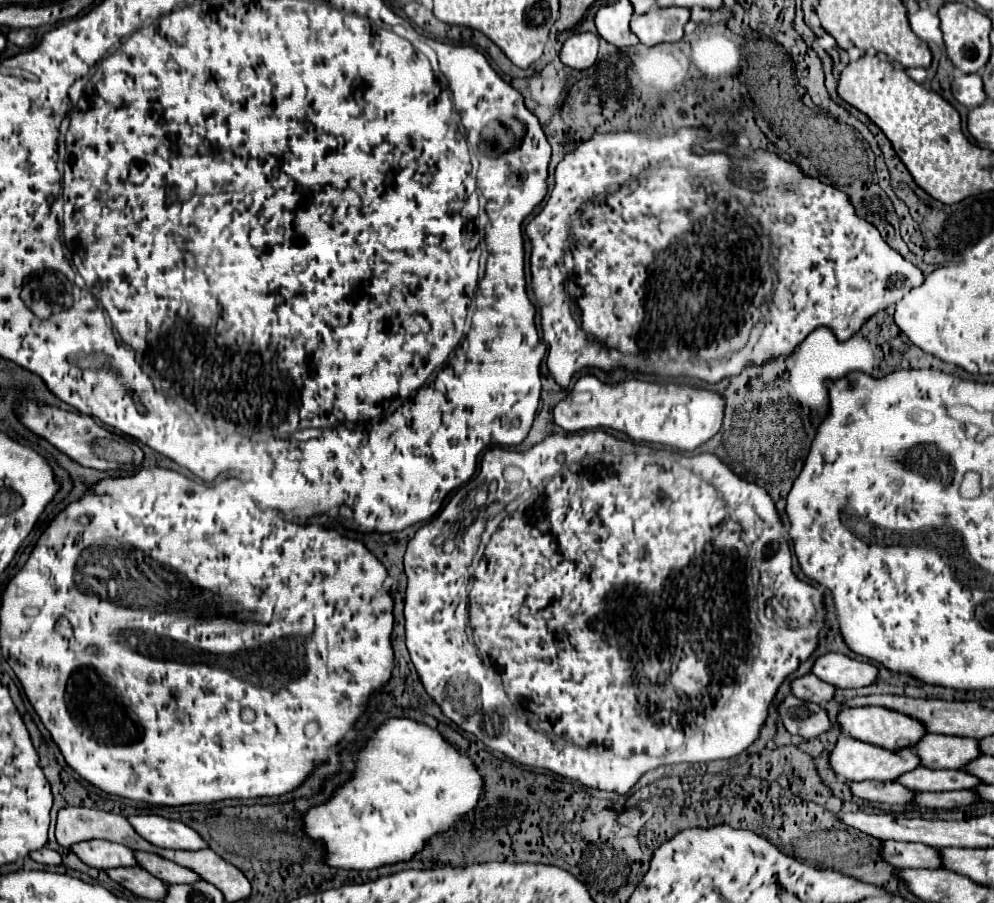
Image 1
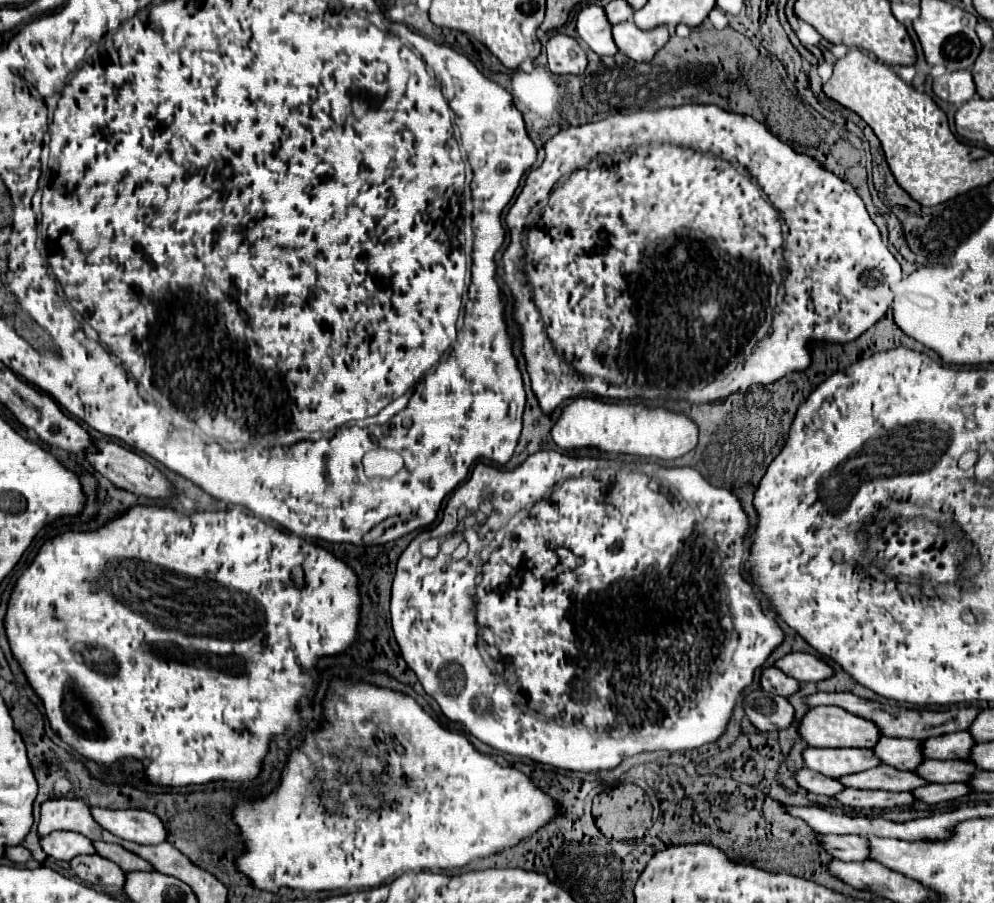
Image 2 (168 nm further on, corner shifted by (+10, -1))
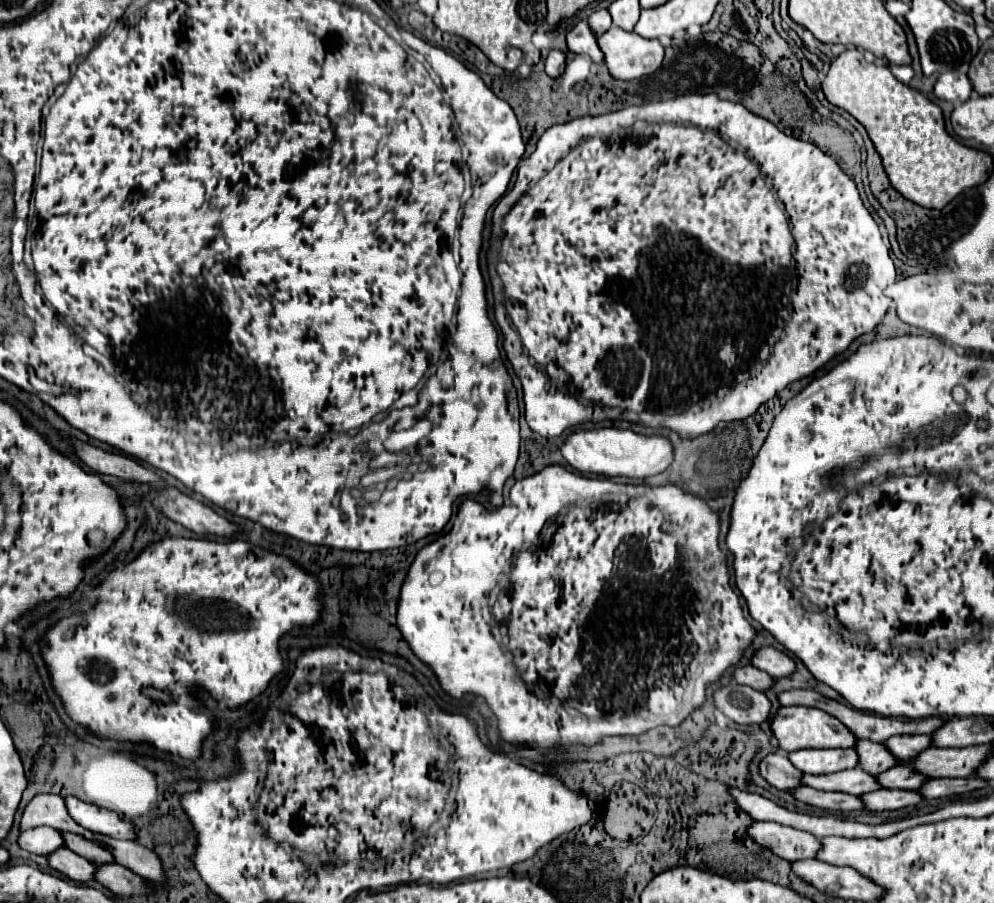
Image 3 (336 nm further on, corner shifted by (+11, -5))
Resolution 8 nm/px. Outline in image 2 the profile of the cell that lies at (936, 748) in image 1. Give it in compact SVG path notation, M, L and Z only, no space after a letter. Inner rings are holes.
M880 738L874 754L882 760L882 764L894 766L898 770L916 770L920 762L924 762L922 754L918 754L918 740L908 738Z

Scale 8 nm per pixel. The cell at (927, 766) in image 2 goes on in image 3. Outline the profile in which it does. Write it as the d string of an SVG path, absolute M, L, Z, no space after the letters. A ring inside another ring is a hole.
M893 766L891 770L885 770L885 774L877 774L875 778L877 782L881 782L883 788L897 790L917 790L927 780L923 774L917 774L907 766Z

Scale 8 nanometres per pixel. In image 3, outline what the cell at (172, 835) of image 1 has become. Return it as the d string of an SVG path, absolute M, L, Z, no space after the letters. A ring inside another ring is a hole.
M65 796L65 806L67 806L71 818L91 832L107 834L107 836L119 838L119 840L133 838L131 822L123 822L117 814L111 814L109 810L101 810L99 806L83 802L75 796Z

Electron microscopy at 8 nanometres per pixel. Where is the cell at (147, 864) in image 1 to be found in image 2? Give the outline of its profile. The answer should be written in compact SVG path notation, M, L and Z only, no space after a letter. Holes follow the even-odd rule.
M94 842L96 852L112 862L116 862L124 872L130 870L142 870L142 872L150 872L154 868L150 868L148 862L144 862L144 858L138 858L136 854L130 854L126 848L118 846L118 844L106 844L106 842Z

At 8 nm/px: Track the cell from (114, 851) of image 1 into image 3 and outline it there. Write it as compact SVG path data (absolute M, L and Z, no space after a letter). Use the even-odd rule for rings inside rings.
M41 826L41 828L21 832L17 838L17 844L27 852L47 856L53 850L57 850L59 846L63 846L63 838L57 830L53 830L49 826Z

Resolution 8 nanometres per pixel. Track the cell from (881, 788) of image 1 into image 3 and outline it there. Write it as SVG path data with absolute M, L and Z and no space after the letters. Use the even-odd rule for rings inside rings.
M783 752L767 754L765 758L761 758L759 774L779 790L801 786L801 772L789 762L789 758Z

